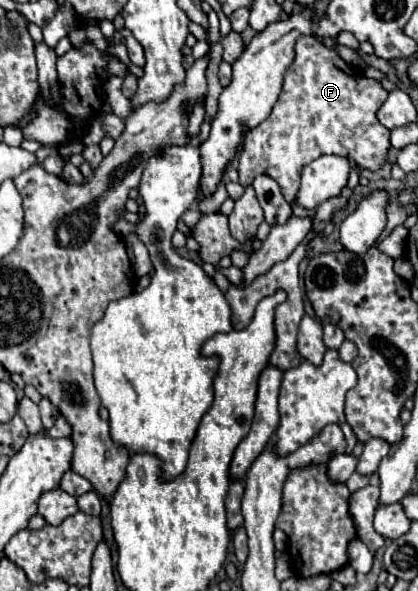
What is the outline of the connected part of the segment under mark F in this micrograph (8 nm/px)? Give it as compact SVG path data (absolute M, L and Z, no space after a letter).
M302 35L294 45L294 53L296 53L294 61L284 75L282 93L280 93L270 117L246 135L242 153L240 153L240 161L238 161L240 163L238 165L238 173L240 173L238 183L240 185L248 187L254 181L254 177L268 175L280 185L282 195L288 203L292 203L296 199L296 193L300 189L302 167L312 163L314 159L318 159L322 155L344 155L344 157L350 157L360 167L376 171L382 167L386 153L390 149L390 131L384 125L380 125L380 121L376 119L376 111L386 101L388 91L382 89L382 85L376 79L362 77L362 73L358 69L346 65L338 57L336 49L324 47L312 35Z

